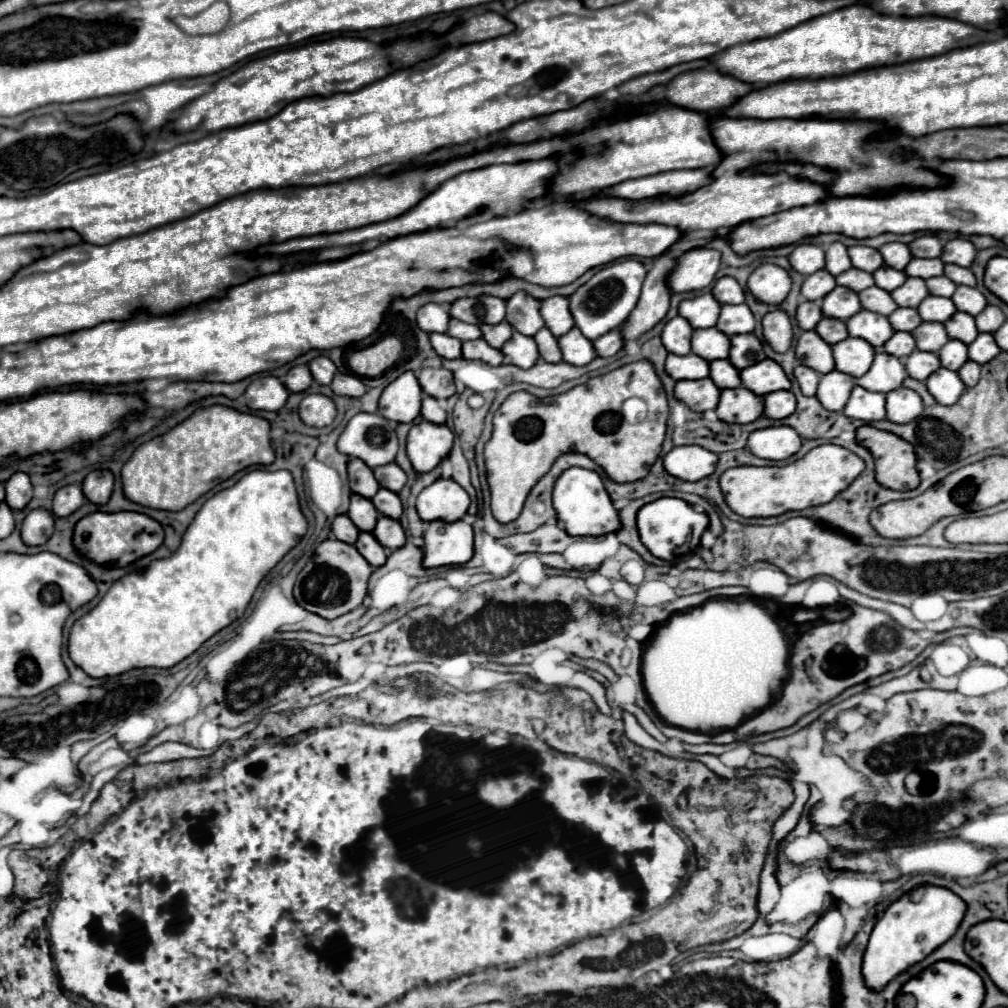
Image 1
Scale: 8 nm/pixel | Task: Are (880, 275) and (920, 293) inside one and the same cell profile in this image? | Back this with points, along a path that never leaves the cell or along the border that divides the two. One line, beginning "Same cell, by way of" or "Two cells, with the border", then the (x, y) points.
Two cells, with the border (891, 294), (895, 289), (897, 289), (897, 287), (903, 285), (903, 283), (905, 283), (905, 281), (908, 279), (908, 277)

